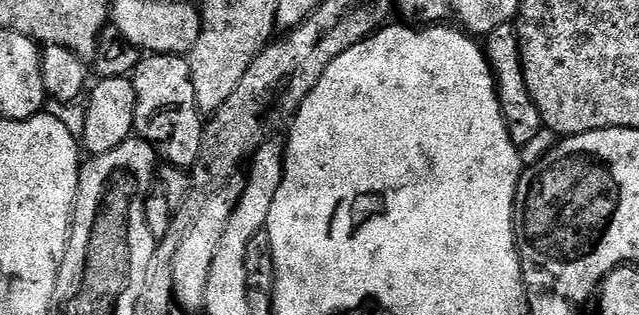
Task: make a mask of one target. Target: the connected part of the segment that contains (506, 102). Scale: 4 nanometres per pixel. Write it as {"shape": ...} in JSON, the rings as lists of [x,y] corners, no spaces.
{"shape":[[[512,23],[495,26],[495,30],[484,33],[483,51],[489,59],[489,68],[493,71],[493,81],[497,83],[497,97],[505,115],[505,123],[509,126],[511,142],[518,150],[525,150],[528,144],[533,144],[543,133],[539,106],[531,98],[531,90],[527,88],[527,78],[523,72],[521,43],[517,37],[517,29]]]}

